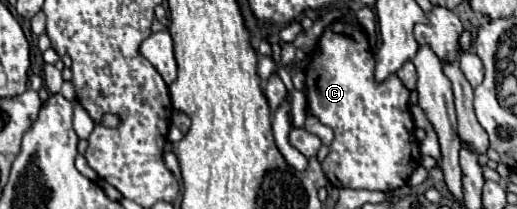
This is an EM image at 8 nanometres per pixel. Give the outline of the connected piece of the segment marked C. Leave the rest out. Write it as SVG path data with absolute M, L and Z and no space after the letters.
M333 21L325 27L319 51L315 53L311 65L307 67L305 75L305 87L307 87L307 101L309 111L319 117L319 121L333 129L333 151L323 161L323 171L333 183L333 187L351 187L351 189L379 189L379 191L391 191L401 185L405 185L411 177L411 173L421 165L421 151L419 141L415 139L415 125L409 111L409 91L403 87L397 75L391 75L387 83L377 85L373 81L373 69L375 59L373 51L367 45L367 35L363 29L357 29L353 25L345 25L341 21Z

